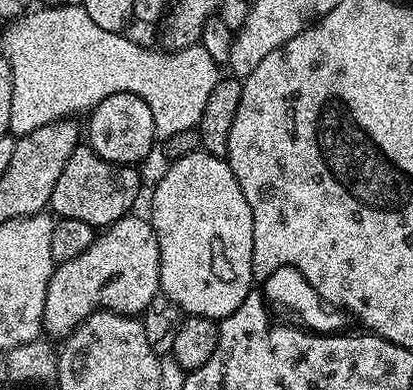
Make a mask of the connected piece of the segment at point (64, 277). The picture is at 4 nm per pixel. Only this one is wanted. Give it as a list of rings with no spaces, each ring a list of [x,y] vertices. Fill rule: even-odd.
[[[135,214],[122,215],[116,223],[96,234],[93,245],[89,245],[85,253],[73,257],[73,261],[65,261],[56,266],[51,274],[49,289],[45,293],[43,331],[46,334],[59,335],[58,337],[72,335],[77,325],[84,323],[94,311],[115,311],[119,315],[142,316],[146,307],[160,294],[161,249],[157,245],[157,233],[150,218],[143,216],[142,219]]]

